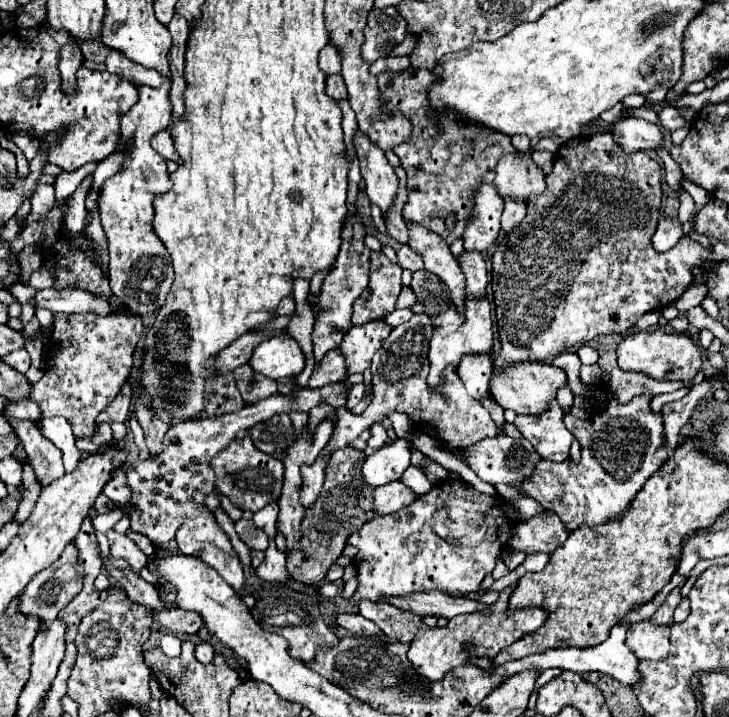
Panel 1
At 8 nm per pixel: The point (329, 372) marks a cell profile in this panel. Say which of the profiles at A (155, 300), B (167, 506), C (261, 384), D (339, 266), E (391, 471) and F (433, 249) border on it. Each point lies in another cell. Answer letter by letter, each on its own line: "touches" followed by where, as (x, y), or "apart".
A: apart
B: touches (323, 386)
C: apart
D: touches (326, 353)
E: apart
F: apart

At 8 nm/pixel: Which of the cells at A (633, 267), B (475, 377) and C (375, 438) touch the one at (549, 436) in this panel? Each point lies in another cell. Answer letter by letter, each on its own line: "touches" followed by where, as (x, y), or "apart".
A: apart
B: apart
C: apart

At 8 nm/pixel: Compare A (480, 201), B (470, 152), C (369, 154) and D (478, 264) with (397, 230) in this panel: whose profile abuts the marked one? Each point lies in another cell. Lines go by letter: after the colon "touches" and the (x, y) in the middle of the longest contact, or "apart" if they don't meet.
A: apart
B: touches (406, 191)
C: touches (396, 189)
D: apart

